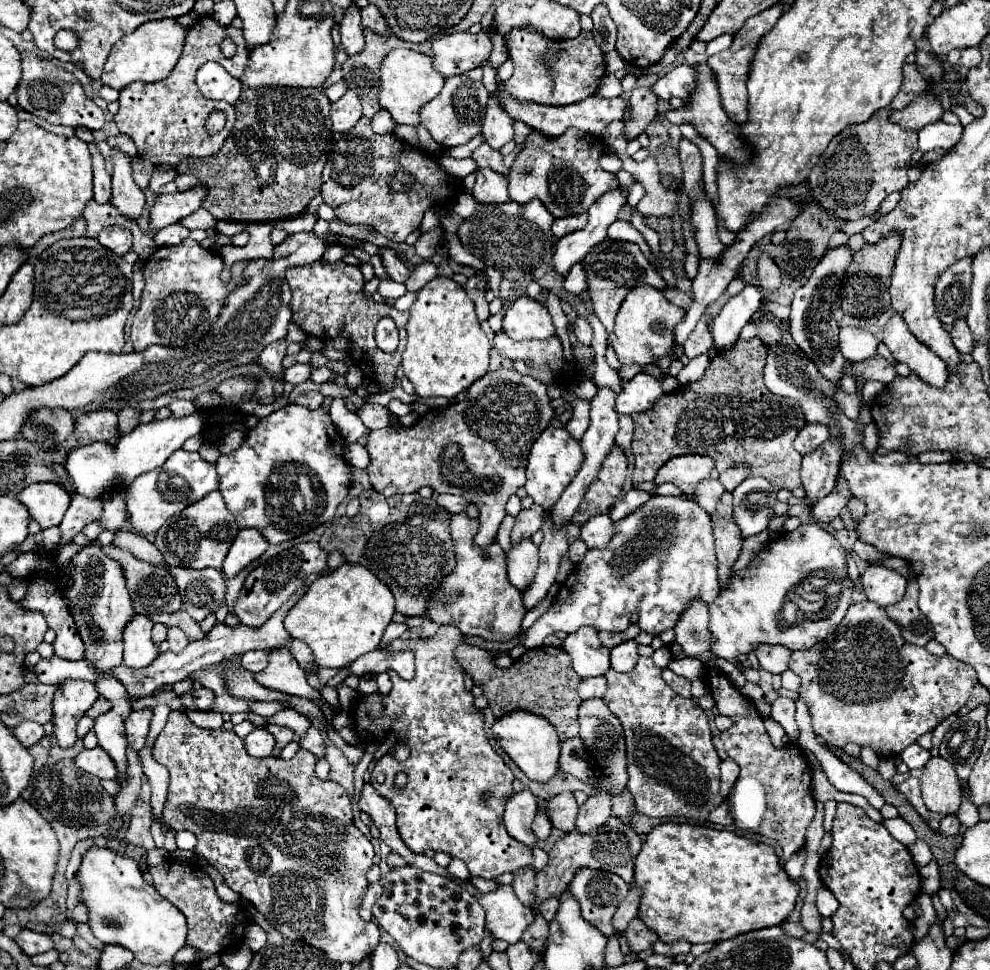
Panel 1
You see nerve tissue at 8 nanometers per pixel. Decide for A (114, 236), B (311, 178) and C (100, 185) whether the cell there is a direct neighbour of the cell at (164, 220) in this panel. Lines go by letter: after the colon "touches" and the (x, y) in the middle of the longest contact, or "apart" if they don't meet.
A: apart
B: touches (207, 192)
C: apart

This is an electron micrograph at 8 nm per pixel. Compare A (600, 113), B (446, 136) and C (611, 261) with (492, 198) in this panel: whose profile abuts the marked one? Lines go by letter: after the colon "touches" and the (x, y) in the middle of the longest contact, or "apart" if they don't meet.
A: apart
B: apart
C: apart

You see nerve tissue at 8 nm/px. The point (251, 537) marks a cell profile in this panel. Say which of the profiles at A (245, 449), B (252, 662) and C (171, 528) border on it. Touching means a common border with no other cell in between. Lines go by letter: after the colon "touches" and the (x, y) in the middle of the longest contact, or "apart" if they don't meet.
A: touches (258, 531)
B: apart
C: touches (228, 548)

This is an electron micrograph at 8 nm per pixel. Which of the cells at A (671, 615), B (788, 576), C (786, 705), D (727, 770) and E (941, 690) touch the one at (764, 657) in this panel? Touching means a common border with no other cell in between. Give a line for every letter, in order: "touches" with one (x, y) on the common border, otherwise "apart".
A: apart
B: touches (773, 644)
C: apart
D: apart
E: touches (789, 659)

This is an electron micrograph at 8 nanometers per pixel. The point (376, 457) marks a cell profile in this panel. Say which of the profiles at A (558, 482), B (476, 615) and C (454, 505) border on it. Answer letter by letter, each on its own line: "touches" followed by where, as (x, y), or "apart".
A: touches (529, 451)
B: touches (473, 538)
C: touches (455, 495)

